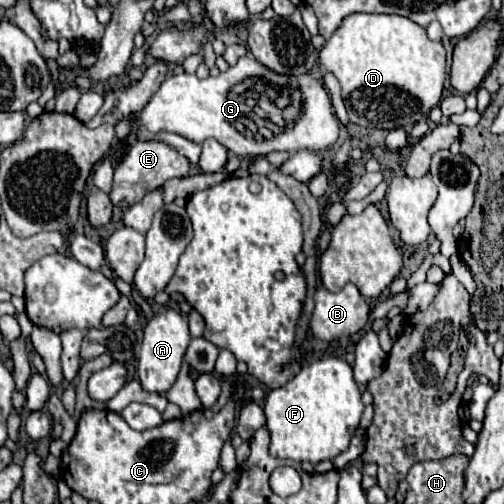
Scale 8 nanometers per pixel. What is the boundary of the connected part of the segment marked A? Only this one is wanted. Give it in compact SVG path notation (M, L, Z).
M162 309L148 321L148 325L144 329L140 357L138 357L138 379L148 393L164 395L174 385L174 381L180 373L180 365L184 361L188 343L190 343L188 321L178 311Z

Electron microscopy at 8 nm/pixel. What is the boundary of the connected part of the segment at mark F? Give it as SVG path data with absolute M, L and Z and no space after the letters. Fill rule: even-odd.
M322 357L304 363L284 387L272 389L264 403L266 427L270 429L270 455L278 459L318 463L334 459L348 449L362 415L360 389L352 377L352 367L338 357Z

